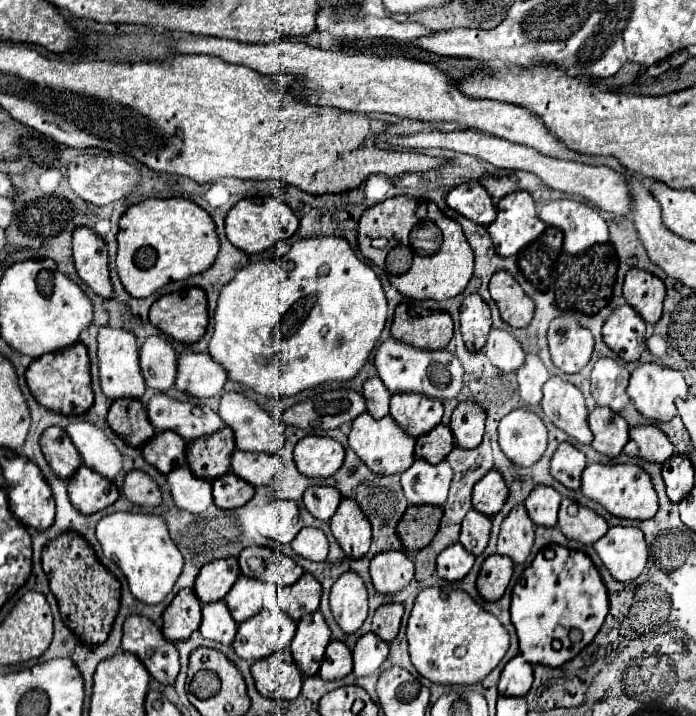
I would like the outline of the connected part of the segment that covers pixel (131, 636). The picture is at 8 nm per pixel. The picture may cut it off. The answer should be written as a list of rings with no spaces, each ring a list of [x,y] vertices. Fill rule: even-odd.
[[[129,616],[123,626],[121,650],[135,654],[147,672],[163,686],[171,686],[179,674],[175,644],[165,640],[161,628],[143,616]]]

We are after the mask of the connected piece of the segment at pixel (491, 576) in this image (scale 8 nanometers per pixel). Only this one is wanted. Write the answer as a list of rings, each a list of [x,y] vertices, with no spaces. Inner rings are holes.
[[[489,556],[483,562],[483,568],[477,578],[477,590],[487,602],[497,602],[511,580],[513,574],[513,562],[507,556]]]

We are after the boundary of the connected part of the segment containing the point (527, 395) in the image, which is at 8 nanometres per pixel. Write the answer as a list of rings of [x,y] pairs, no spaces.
[[[529,354],[525,358],[525,364],[517,370],[521,400],[525,400],[529,406],[537,406],[541,402],[541,388],[547,380],[549,380],[549,372],[545,370],[541,358]]]

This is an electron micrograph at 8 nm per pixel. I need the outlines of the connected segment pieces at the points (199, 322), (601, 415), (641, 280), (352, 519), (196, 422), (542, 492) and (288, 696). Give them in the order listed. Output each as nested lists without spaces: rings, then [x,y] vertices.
[[[191,288],[181,294],[161,296],[149,310],[149,320],[161,332],[183,344],[195,344],[207,330],[205,292]]]
[[[595,408],[589,414],[589,428],[593,432],[591,446],[609,458],[619,456],[629,440],[627,422],[617,412],[609,412],[609,408]]]
[[[631,268],[625,276],[623,298],[647,324],[655,324],[663,312],[665,284],[645,270]]]
[[[343,500],[331,518],[331,532],[341,550],[353,560],[363,558],[371,544],[371,524],[353,500]]]
[[[155,394],[147,404],[147,414],[157,432],[171,430],[185,442],[211,436],[225,426],[209,406],[177,402],[171,400],[167,394]]]
[[[535,488],[525,500],[525,508],[535,526],[553,528],[557,526],[557,510],[561,504],[561,494],[553,488]]]
[[[283,648],[251,666],[255,686],[261,696],[271,700],[293,700],[301,692],[301,672],[293,662],[291,650]]]

